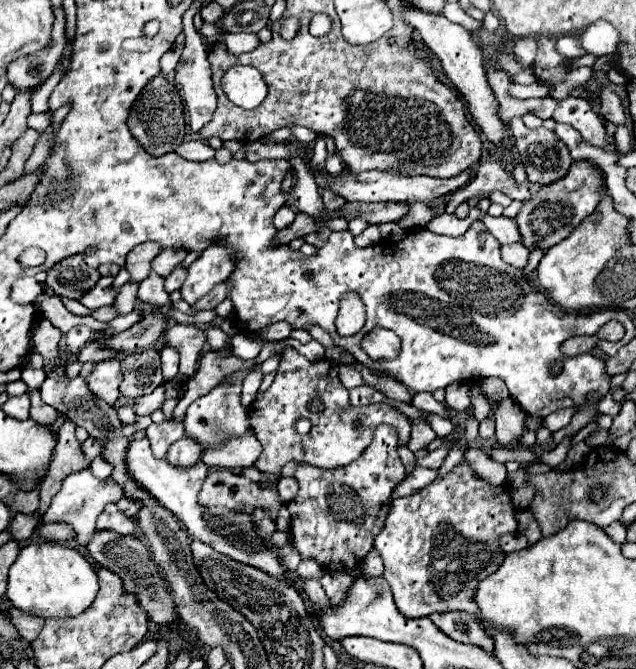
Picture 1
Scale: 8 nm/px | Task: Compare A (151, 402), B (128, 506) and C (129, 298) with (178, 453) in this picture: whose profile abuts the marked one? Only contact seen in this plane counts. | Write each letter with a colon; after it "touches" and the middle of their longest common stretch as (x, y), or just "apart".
A: apart
B: apart
C: apart

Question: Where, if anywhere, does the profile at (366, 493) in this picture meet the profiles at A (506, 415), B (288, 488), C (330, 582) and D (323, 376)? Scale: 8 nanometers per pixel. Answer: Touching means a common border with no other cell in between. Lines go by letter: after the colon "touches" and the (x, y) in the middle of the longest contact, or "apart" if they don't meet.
A: apart
B: touches (297, 490)
C: touches (337, 569)
D: touches (362, 451)

